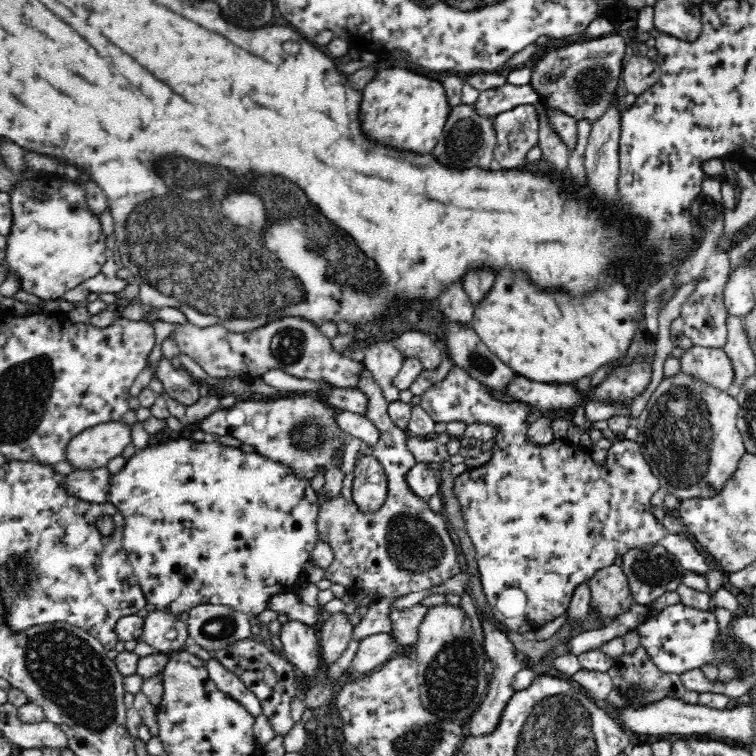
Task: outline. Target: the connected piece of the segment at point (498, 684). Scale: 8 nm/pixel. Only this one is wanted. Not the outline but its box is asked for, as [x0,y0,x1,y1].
[467,614,524,736]

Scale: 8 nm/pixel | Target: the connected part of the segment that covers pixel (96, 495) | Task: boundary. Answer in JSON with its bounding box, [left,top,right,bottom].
[61,467,112,504]

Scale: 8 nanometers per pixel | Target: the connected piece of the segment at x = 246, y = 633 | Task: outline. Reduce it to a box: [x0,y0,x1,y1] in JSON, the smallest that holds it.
[187,604,254,654]

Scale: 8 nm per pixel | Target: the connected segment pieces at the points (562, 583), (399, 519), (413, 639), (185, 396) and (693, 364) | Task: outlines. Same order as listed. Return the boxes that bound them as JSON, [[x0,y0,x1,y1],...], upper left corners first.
[[420,366,709,635],[317,367,461,602],[390,603,428,646],[155,355,200,406],[680,346,734,391]]

